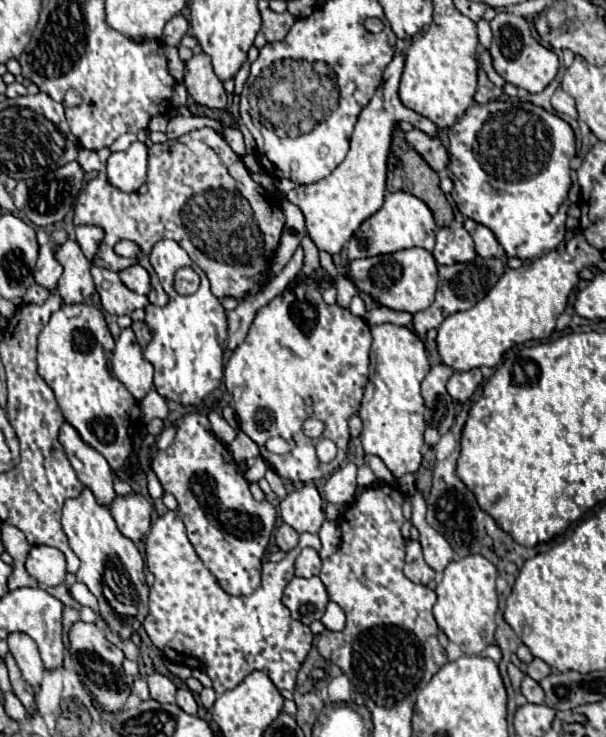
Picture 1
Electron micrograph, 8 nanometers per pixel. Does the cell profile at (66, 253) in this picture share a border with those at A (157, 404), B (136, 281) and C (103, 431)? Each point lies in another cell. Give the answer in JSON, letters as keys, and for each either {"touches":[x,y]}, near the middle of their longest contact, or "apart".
{"A":"apart","B":"apart","C":{"touches":[77,302]}}

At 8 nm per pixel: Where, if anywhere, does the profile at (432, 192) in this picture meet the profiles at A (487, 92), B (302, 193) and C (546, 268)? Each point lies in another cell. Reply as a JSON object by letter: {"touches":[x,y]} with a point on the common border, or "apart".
{"A":"apart","B":{"touches":[387,158]},"C":"apart"}

